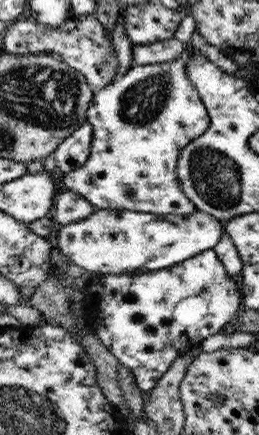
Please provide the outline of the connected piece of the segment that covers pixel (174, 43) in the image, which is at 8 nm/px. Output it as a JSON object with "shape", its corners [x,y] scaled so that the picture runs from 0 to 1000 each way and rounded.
{"shape":[[[672,83],[583,101],[510,101],[514,147],[571,149],[676,138],[687,129],[699,129],[718,106],[722,99],[683,92]]]}

